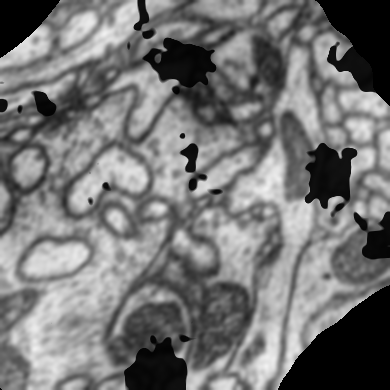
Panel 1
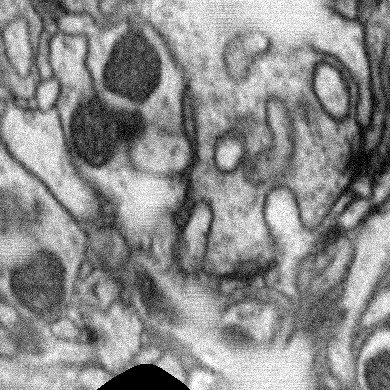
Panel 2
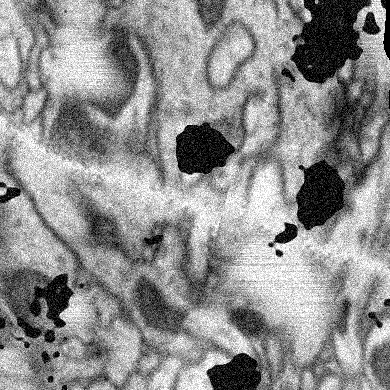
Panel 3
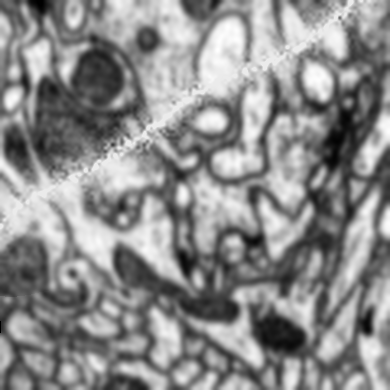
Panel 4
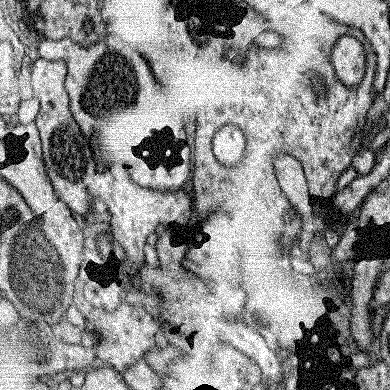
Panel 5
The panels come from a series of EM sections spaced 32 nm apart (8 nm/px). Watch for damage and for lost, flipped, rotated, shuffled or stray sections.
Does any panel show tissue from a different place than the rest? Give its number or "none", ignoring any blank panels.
none

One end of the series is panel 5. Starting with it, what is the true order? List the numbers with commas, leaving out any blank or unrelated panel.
5, 2, 3, 1, 4

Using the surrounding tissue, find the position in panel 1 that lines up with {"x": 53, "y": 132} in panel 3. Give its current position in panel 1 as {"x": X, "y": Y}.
{"x": 228, "y": 346}

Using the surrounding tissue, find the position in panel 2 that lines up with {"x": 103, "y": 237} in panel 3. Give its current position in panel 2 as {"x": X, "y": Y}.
{"x": 109, "y": 218}

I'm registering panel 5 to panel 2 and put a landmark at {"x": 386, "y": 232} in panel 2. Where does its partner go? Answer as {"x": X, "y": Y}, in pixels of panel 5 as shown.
{"x": 385, "y": 213}

